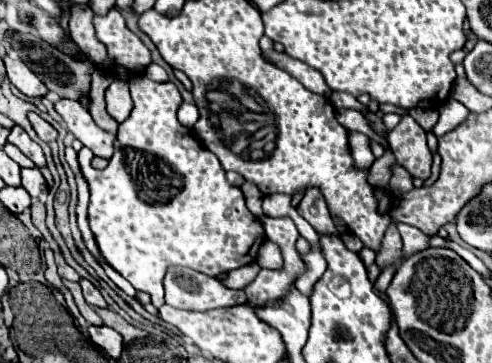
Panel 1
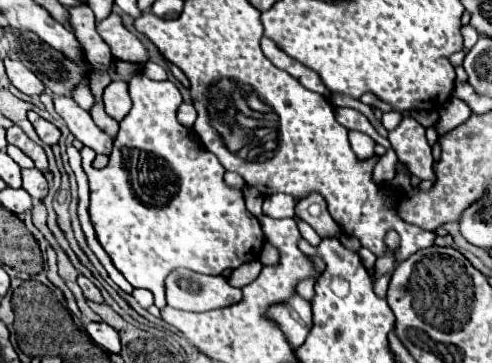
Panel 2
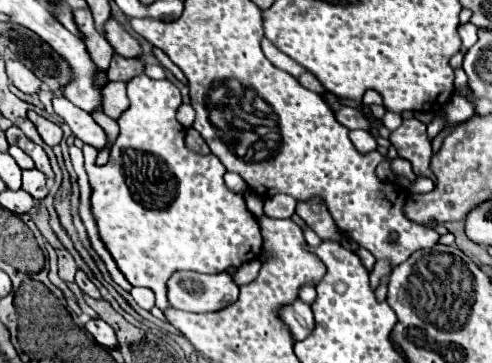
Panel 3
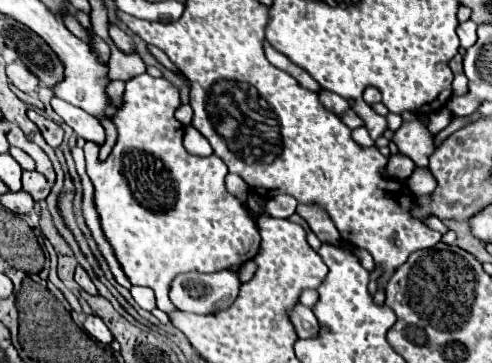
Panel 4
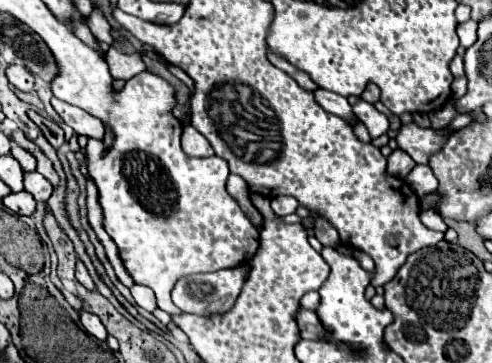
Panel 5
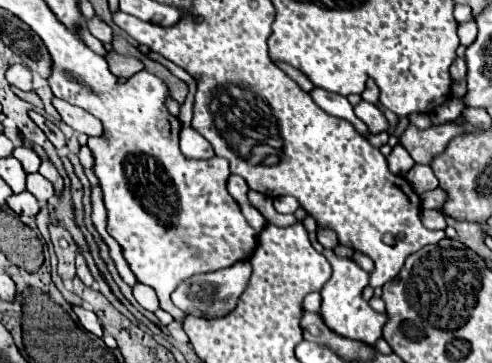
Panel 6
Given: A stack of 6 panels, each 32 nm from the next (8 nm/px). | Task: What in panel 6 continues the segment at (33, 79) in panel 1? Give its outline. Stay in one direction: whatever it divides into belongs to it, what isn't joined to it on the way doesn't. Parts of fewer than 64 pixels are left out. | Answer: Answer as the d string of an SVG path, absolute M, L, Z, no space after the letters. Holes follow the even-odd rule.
M22 64L10 66L8 72L6 72L6 78L8 78L8 82L12 86L16 86L16 88L20 88L24 92L32 90L32 72L26 66L22 66Z

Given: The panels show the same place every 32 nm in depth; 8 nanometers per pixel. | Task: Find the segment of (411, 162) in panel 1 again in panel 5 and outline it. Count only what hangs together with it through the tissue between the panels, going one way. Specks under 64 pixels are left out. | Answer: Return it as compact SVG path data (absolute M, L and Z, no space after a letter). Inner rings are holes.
M416 122L404 124L396 134L396 144L400 150L404 150L416 164L428 164L430 156L442 148L442 144L448 140L448 134L444 130L430 130L420 128Z

